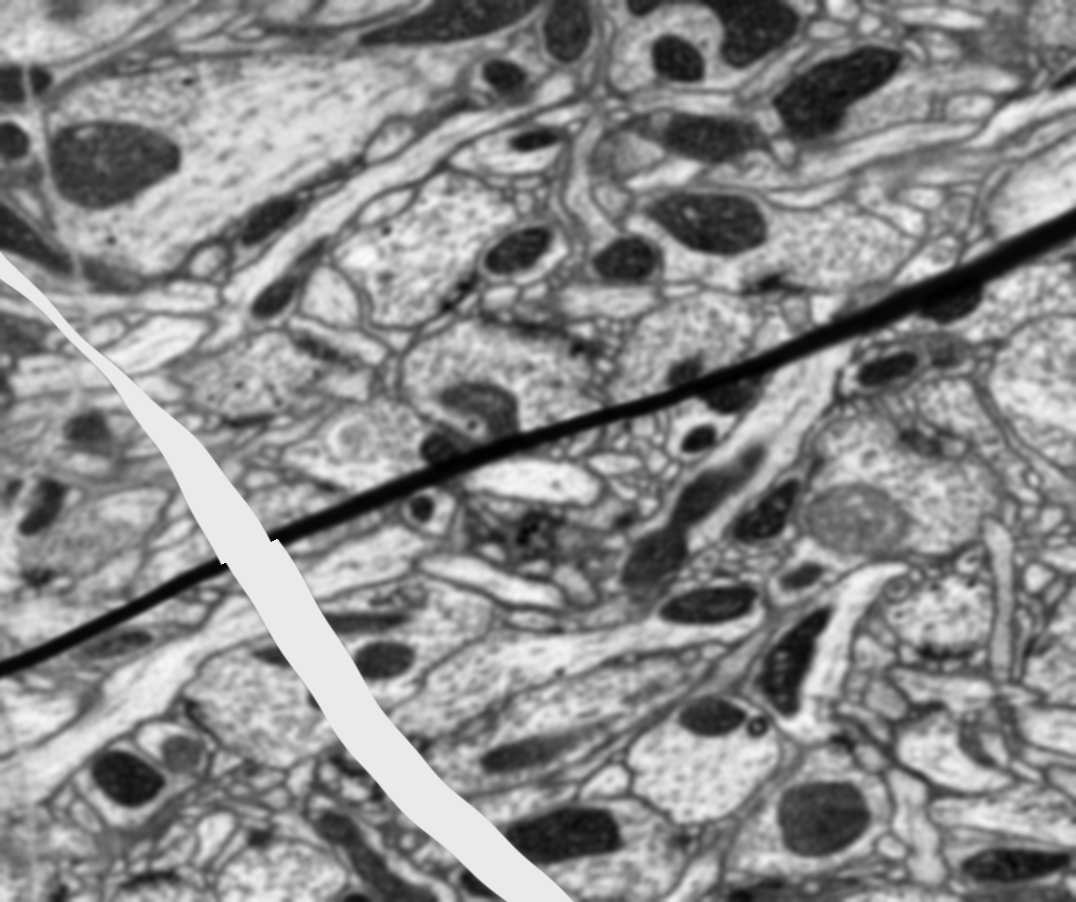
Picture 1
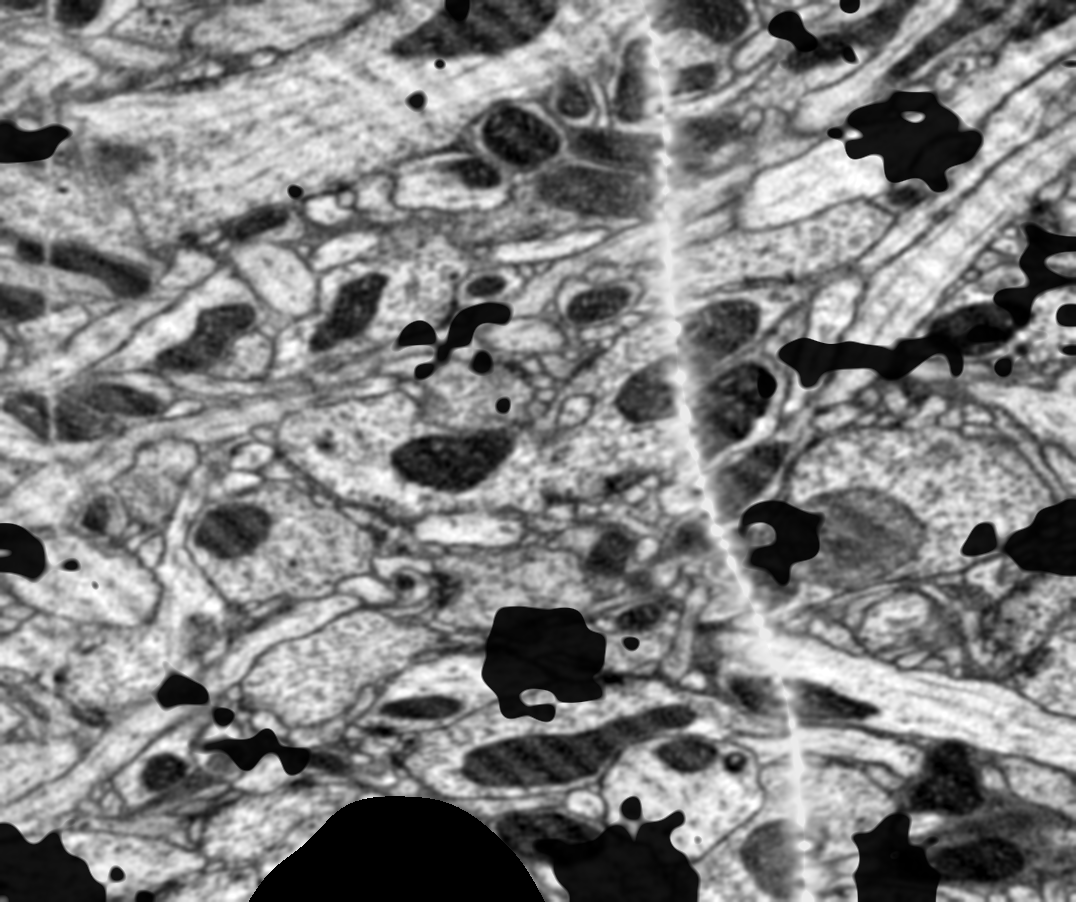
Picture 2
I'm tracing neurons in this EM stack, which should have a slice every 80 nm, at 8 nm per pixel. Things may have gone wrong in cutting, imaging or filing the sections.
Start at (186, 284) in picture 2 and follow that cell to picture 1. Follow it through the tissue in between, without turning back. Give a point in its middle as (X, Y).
(206, 262)

